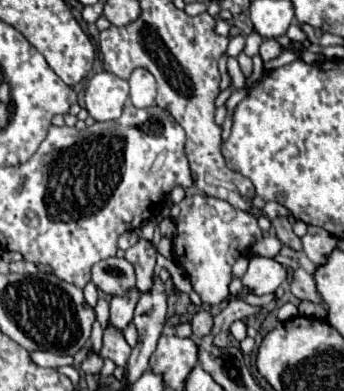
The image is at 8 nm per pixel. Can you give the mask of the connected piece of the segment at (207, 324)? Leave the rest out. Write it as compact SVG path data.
M206 309L198 311L198 313L192 317L190 325L192 325L194 337L200 339L200 337L210 335L210 331L212 331L212 315L210 315L210 311L206 311Z

